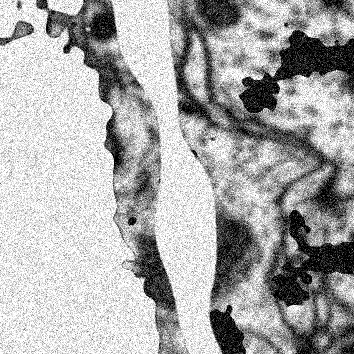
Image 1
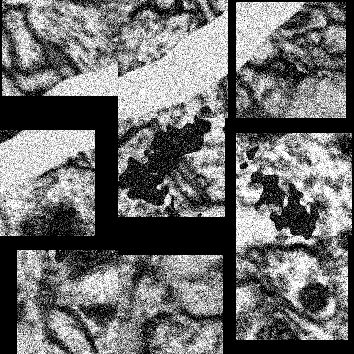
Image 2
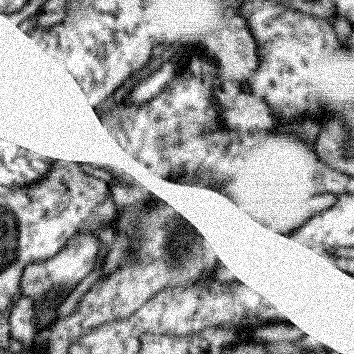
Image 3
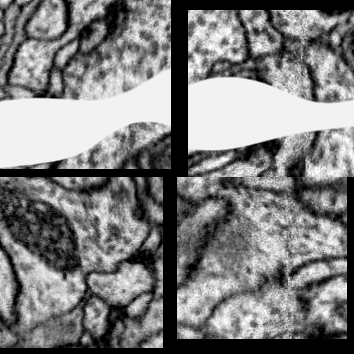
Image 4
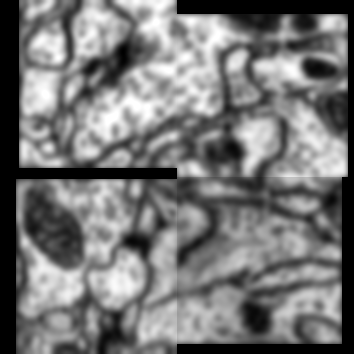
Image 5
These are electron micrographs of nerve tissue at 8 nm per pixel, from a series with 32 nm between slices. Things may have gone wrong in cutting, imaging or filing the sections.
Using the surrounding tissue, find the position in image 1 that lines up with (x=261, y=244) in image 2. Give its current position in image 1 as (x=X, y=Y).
(x=183, y=67)

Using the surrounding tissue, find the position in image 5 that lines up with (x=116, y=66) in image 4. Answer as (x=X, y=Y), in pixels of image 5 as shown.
(x=119, y=98)

